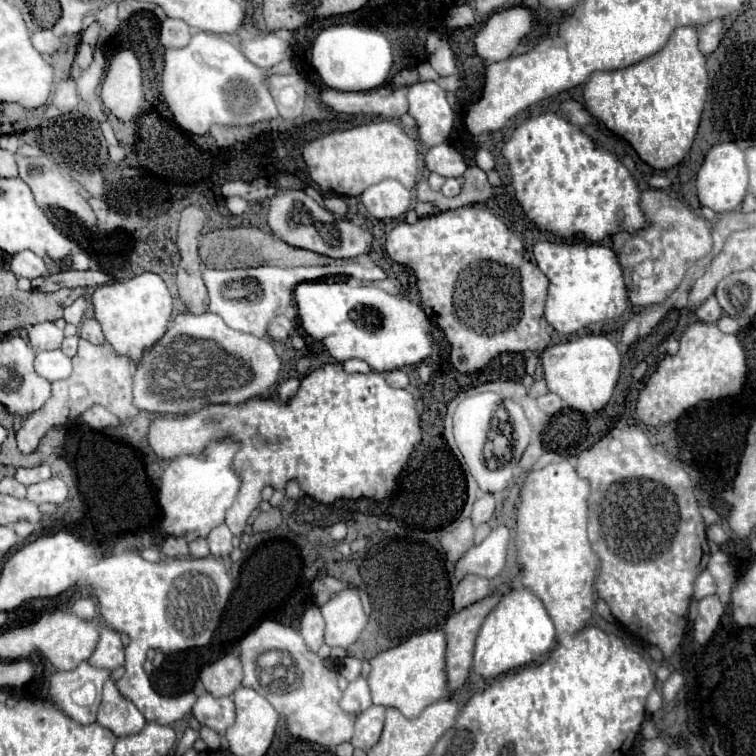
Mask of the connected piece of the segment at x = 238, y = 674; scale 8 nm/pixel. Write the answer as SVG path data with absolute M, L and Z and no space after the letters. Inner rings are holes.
M228 653L226 657L204 667L200 673L204 689L214 697L232 695L240 687L240 679L242 679L242 665L238 653Z

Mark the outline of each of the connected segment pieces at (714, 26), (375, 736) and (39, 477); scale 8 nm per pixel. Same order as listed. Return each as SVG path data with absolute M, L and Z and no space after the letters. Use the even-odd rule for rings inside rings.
M716 19L716 21L710 21L710 23L706 23L704 27L698 29L698 47L700 47L700 51L702 51L706 57L712 55L714 49L718 47L720 35L722 35L722 27L724 27L722 21Z
M372 705L364 713L360 713L354 723L354 735L352 735L350 743L364 751L368 751L372 745L376 745L376 741L380 739L382 727L384 727L384 713L386 713L386 709L378 707L378 705Z
M38 465L38 467L32 467L32 469L18 469L16 471L16 479L22 483L22 485L34 485L34 483L40 483L40 481L46 481L50 479L50 467L48 465Z

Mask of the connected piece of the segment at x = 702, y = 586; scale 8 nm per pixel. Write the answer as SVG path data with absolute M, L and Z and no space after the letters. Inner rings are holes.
M704 569L704 571L698 575L696 583L694 583L694 599L700 601L702 597L708 597L708 595L714 595L714 593L716 593L716 581L714 581L714 577Z

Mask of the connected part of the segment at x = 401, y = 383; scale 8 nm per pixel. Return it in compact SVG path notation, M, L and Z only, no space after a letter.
M390 371L390 373L384 373L384 379L388 381L390 387L408 387L408 375L404 371Z

